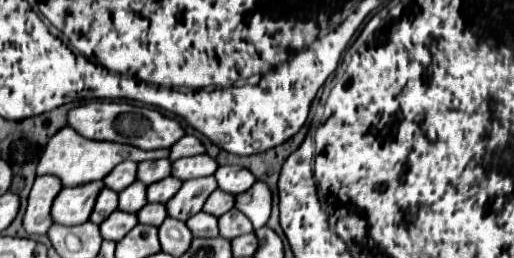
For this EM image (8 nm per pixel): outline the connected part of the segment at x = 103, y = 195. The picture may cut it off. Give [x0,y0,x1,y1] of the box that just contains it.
[90,188,118,224]

